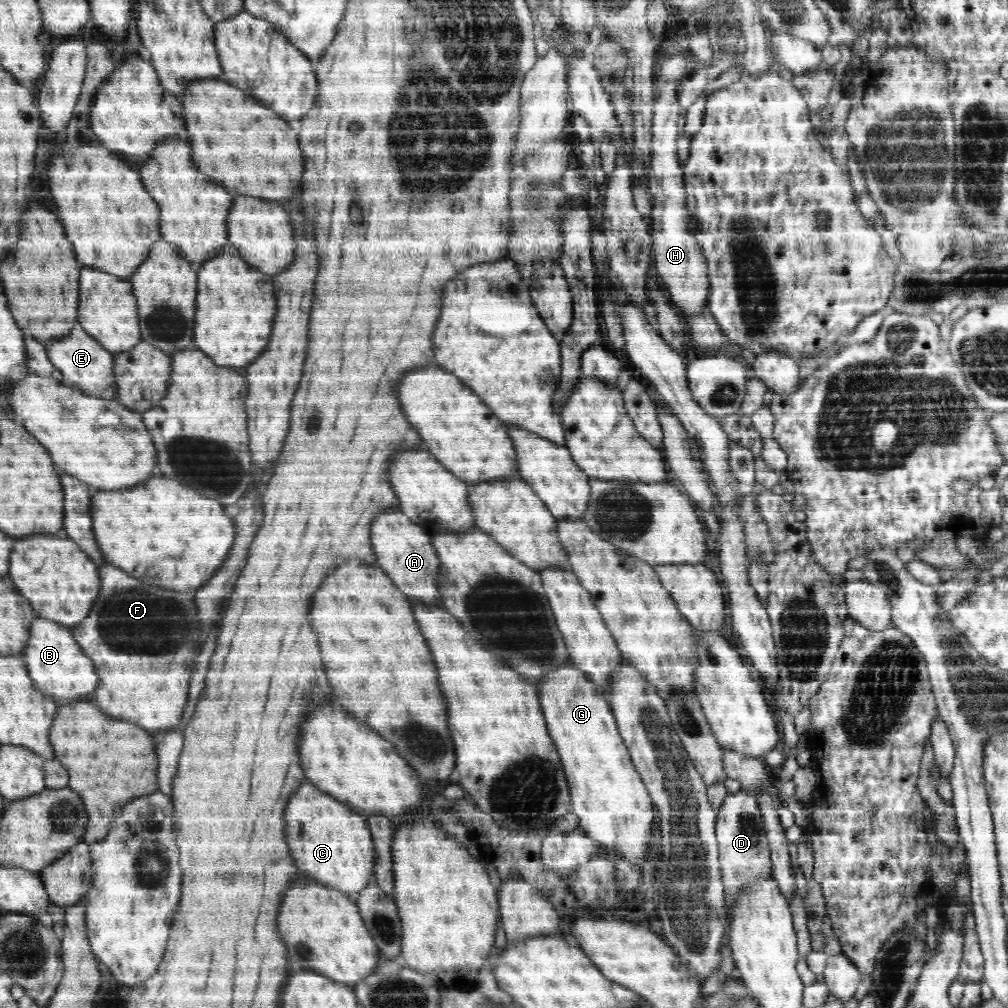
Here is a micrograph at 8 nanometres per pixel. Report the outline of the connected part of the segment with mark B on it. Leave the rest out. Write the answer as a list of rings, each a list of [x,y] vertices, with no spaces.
[[[35,618],[31,622],[28,646],[24,650],[24,662],[27,664],[28,677],[34,681],[36,690],[50,694],[50,698],[58,702],[59,706],[91,700],[92,692],[100,681],[92,658],[76,643],[71,629],[52,620]]]

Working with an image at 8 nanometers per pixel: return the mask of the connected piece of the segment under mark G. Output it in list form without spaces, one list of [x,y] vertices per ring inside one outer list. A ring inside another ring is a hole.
[[[572,662],[564,663],[564,668],[558,668],[556,672],[550,672],[544,676],[544,680],[542,680],[542,684],[538,688],[539,691],[539,700],[540,707],[544,712],[544,719],[547,722],[547,729],[550,734],[552,734],[551,739],[555,744],[556,750],[559,752],[559,757],[561,760],[561,764],[563,765],[563,771],[566,778],[568,778],[568,789],[572,811],[576,816],[578,816],[579,825],[582,830],[586,831],[586,834],[590,836],[590,838],[594,839],[596,843],[602,844],[602,846],[614,846],[616,850],[620,850],[622,854],[624,854],[624,862],[632,863],[632,864],[642,864],[642,862],[648,862],[650,860],[650,856],[648,856],[648,850],[650,850],[650,832],[652,832],[652,824],[654,824],[654,803],[649,795],[649,792],[644,785],[642,779],[640,779],[639,772],[636,772],[635,766],[631,761],[631,756],[629,755],[627,746],[624,744],[622,737],[619,733],[619,728],[616,724],[616,718],[612,715],[612,710],[609,708],[609,703],[607,702],[606,695],[600,693],[596,684],[592,683],[592,680],[589,679],[588,676],[578,668],[575,668]]]

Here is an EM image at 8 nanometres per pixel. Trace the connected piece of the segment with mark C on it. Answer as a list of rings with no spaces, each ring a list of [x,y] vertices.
[[[312,782],[304,783],[295,794],[296,796],[288,799],[288,828],[286,828],[287,843],[295,865],[300,872],[306,872],[317,883],[335,888],[353,897],[374,881],[375,845],[367,819],[333,796],[322,792]]]

